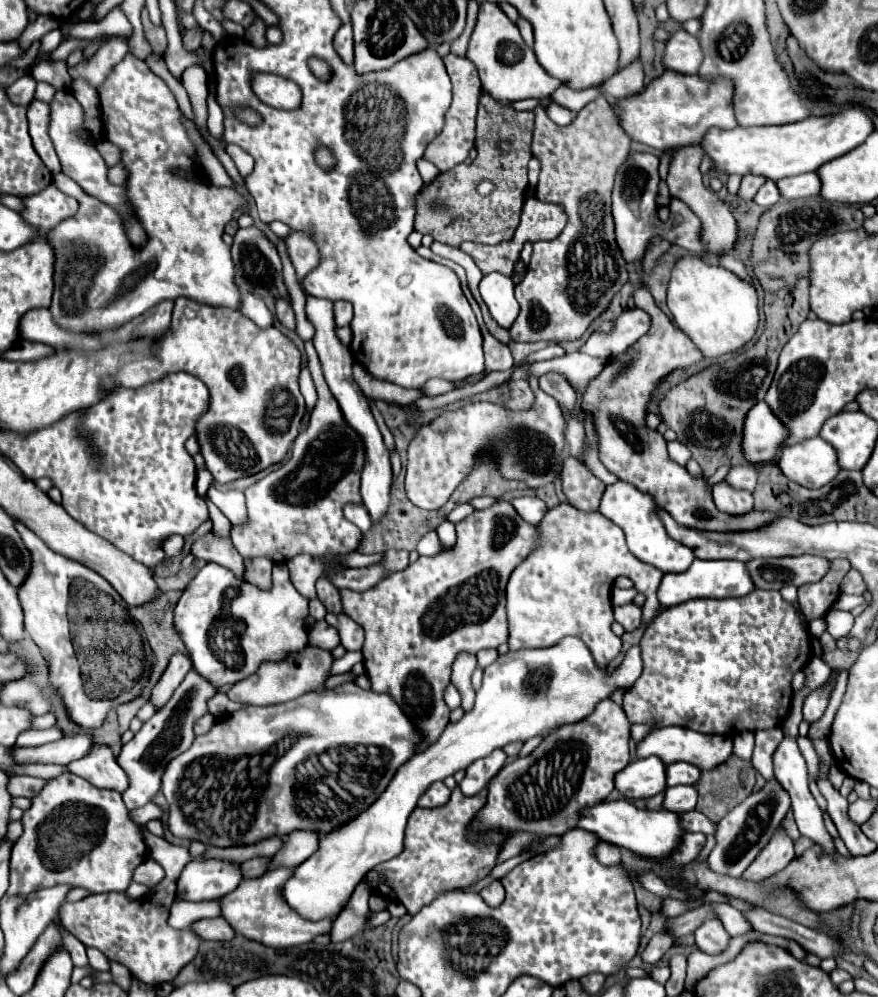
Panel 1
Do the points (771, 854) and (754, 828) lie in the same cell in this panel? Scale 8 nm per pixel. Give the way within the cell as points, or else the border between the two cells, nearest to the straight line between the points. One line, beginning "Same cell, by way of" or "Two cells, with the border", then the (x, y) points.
Two cells, with the border (742, 877), (743, 872), (751, 865), (751, 862), (757, 857), (762, 847), (766, 846), (774, 831), (781, 824)

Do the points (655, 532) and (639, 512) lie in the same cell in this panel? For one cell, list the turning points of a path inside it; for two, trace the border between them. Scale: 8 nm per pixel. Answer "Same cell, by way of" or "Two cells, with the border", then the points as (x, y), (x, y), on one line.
Same cell, by way of (645, 524)

